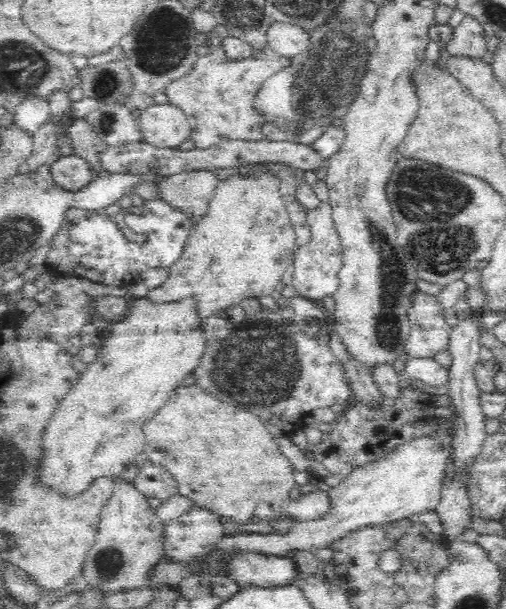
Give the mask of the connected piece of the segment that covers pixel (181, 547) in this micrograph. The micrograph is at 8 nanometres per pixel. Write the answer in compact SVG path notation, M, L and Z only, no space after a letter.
M195 506L179 518L166 521L165 556L171 556L175 561L187 561L191 556L204 556L220 538L225 537L222 517L208 508Z

